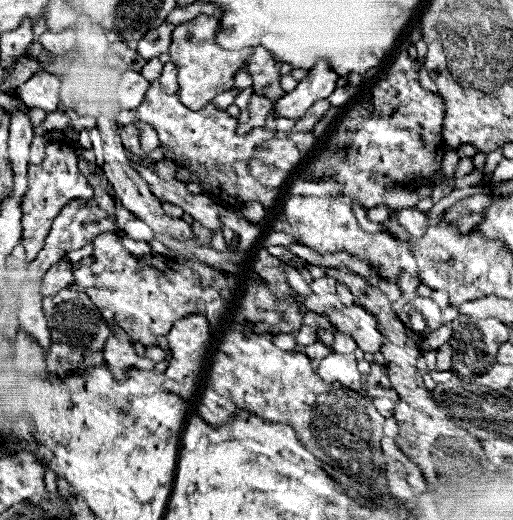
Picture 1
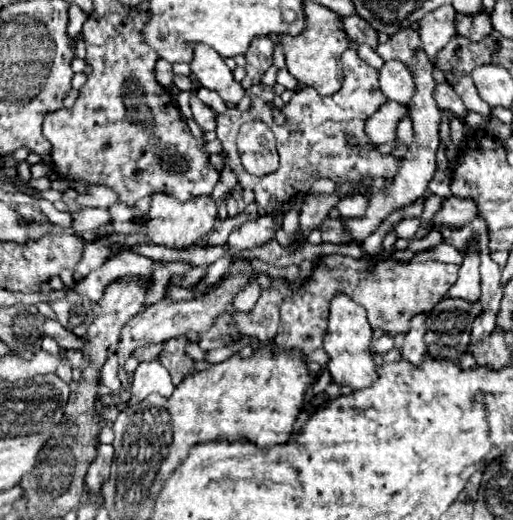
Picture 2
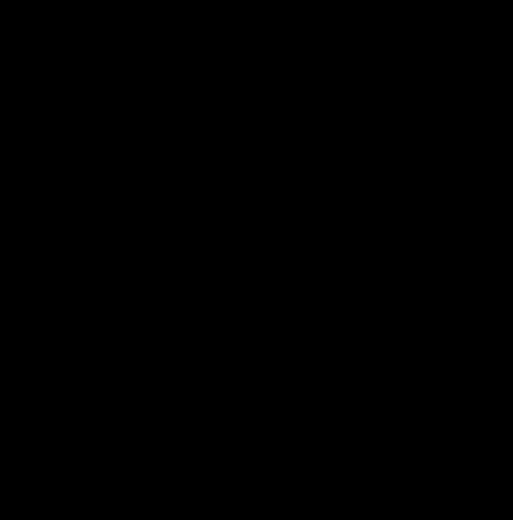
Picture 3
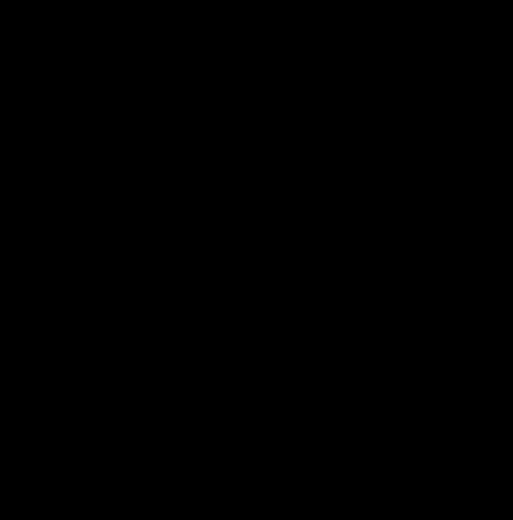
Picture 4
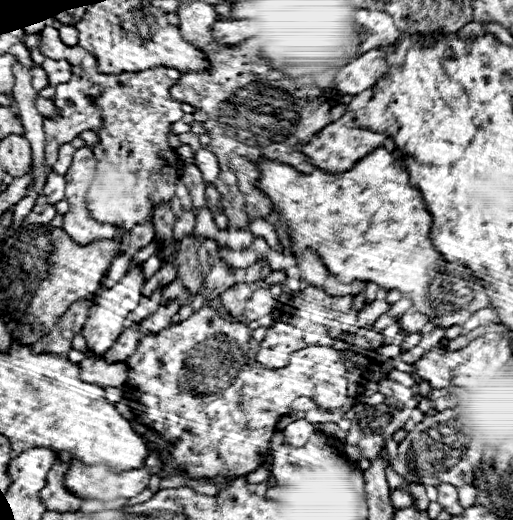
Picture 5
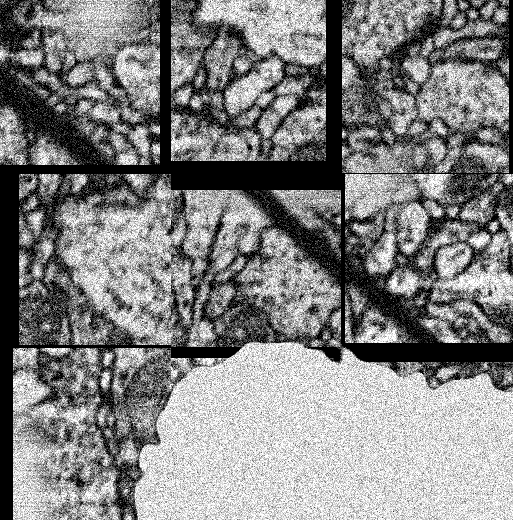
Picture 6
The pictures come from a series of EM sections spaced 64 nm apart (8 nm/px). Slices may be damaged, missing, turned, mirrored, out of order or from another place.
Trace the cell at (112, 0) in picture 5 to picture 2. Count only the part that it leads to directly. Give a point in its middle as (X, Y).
(485, 173)

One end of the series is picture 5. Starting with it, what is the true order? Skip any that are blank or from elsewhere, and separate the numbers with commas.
5, 6, 1, 2

